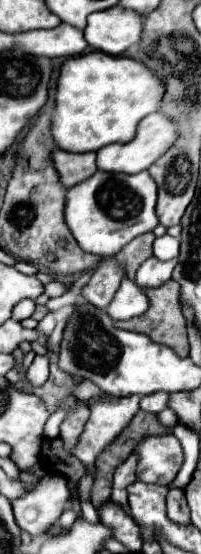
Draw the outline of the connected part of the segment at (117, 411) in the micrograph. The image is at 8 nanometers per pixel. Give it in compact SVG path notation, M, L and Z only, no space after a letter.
M99 394L95 396L95 404L91 404L91 418L89 422L85 424L85 432L81 434L81 440L77 444L77 448L73 450L73 454L81 460L81 464L85 464L87 472L85 476L79 480L77 488L79 488L79 502L81 502L81 512L83 512L83 518L85 520L91 520L91 524L97 524L99 522L99 516L97 516L97 510L93 508L91 504L91 488L93 488L93 482L95 482L95 460L97 456L117 440L117 436L129 426L129 422L133 420L133 416L139 412L139 396L127 396L127 398L113 398L113 396L107 396L107 394Z

